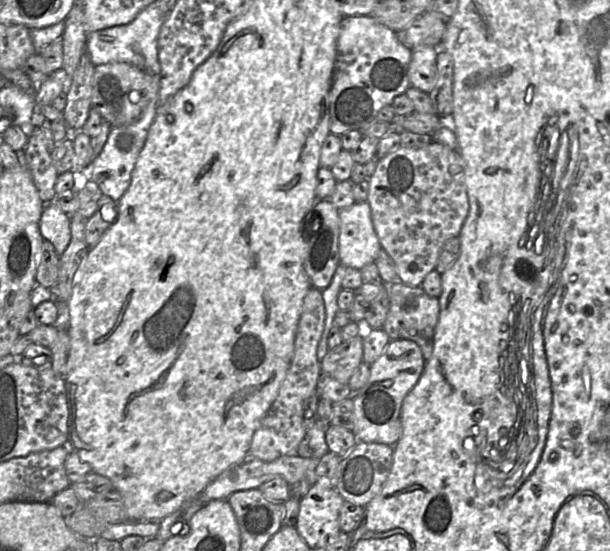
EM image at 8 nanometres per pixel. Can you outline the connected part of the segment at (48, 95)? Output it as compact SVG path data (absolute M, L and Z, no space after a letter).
M63 68L55 70L43 82L37 84L35 106L31 119L32 127L40 127L42 121L45 120L40 109L44 105L50 105L52 100L63 91L68 92L70 85L71 78Z

